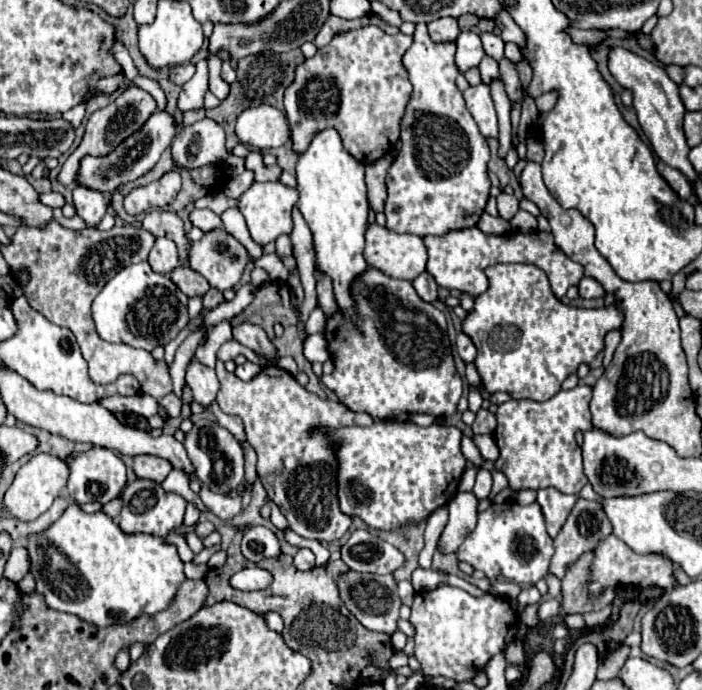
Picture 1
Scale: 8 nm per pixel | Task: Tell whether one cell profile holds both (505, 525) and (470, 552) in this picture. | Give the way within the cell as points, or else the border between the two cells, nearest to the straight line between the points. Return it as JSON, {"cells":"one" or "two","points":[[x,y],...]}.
{"cells":"one","points":[[486,536]]}

